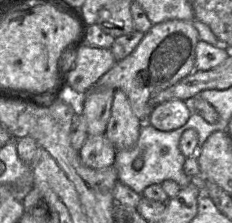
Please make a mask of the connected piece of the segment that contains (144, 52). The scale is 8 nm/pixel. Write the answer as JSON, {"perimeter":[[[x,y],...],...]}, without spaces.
{"perimeter":[[[174,19],[154,24],[144,34],[136,49],[125,59],[117,61],[97,81],[94,88],[108,87],[122,90],[141,125],[149,123],[151,110],[154,107],[152,98],[195,70],[196,45],[199,40],[199,33],[193,22]]]}

